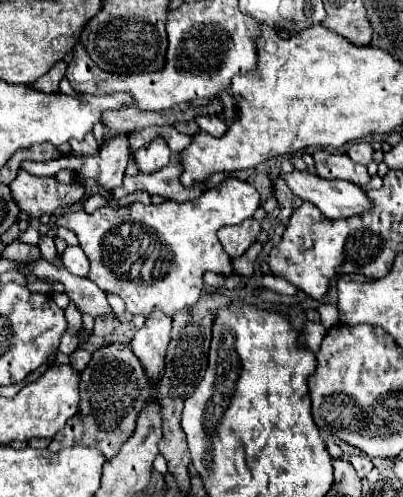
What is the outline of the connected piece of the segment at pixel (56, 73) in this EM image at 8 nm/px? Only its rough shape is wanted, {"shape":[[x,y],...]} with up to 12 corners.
{"shape":[[65,62],[55,64],[51,72],[31,84],[39,92],[59,92],[59,82],[65,76]]}

